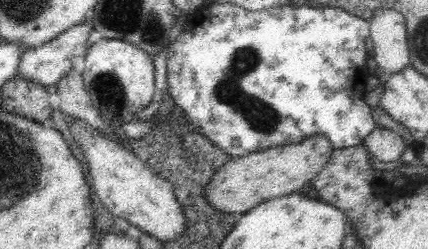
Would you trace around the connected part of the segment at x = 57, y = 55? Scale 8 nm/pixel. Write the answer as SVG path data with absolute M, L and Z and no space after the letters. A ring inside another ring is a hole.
M89 20L64 30L44 45L27 49L20 56L17 77L38 85L55 84L73 70L70 59L76 46L82 43L90 47L87 39L92 30Z

